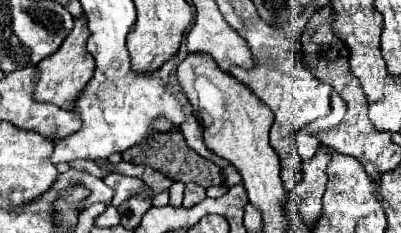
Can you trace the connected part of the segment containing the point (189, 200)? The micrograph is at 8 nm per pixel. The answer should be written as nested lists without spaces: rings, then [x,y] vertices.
[[[188,184],[186,186],[186,192],[184,192],[184,204],[182,206],[190,208],[190,206],[202,202],[204,198],[206,198],[206,188],[202,188],[198,184]]]

